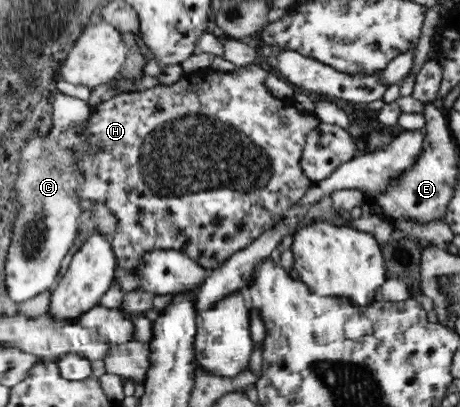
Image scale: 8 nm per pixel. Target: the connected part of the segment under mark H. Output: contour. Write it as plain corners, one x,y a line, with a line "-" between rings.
248,64
240,70
219,71
212,68
185,72
174,84
156,85
144,91
120,94
100,103
93,109
90,119
86,122
84,135
88,135
90,148
74,150
78,160
73,162
72,171
82,173
82,182
76,186
76,198
86,198
104,203
115,216
116,228
113,235
113,248
118,265
135,274
140,256
158,248
159,250
178,250
186,254
202,268
217,269
225,264
234,254
251,246
253,242
266,232
299,198
315,184
303,172
300,160
305,148
308,134
313,132
321,120
315,114
299,111
290,99
275,96
265,85
263,71
258,64

